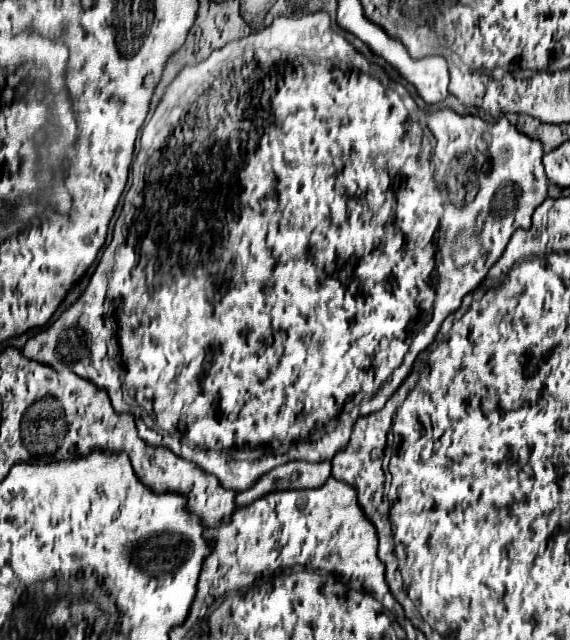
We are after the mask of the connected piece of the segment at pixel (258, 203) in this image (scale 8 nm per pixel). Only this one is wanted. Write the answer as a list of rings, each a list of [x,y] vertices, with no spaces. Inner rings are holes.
[[[280,16],[272,22],[272,24],[276,24],[276,30],[274,32],[270,30],[271,24],[260,29],[260,31],[252,32],[241,40],[226,44],[222,50],[220,48],[214,50],[206,60],[202,60],[202,62],[198,62],[194,66],[186,66],[186,68],[182,68],[182,72],[178,72],[178,76],[172,82],[188,82],[188,88],[184,88],[182,92],[176,90],[178,102],[176,104],[170,104],[170,108],[166,108],[164,102],[160,102],[149,122],[142,128],[142,148],[140,148],[140,152],[136,154],[136,158],[132,162],[132,186],[126,192],[122,214],[120,214],[120,218],[118,218],[118,222],[114,226],[114,238],[105,246],[100,262],[98,262],[98,266],[96,266],[96,270],[94,270],[94,274],[92,274],[92,278],[90,278],[84,294],[60,314],[62,318],[58,318],[48,328],[36,332],[26,342],[26,346],[22,348],[22,354],[26,358],[30,358],[30,360],[36,360],[36,362],[42,362],[42,364],[50,364],[58,372],[72,370],[74,374],[82,376],[84,380],[94,382],[98,388],[104,388],[108,392],[108,396],[110,396],[112,406],[114,406],[116,412],[128,412],[128,414],[134,416],[136,428],[138,428],[138,436],[146,444],[150,444],[150,446],[164,446],[164,448],[172,450],[176,456],[180,456],[180,458],[196,464],[204,472],[216,476],[224,488],[230,488],[230,490],[236,490],[236,492],[242,492],[242,490],[254,486],[266,472],[270,472],[276,466],[282,466],[286,462],[292,462],[292,460],[324,462],[324,460],[332,460],[338,452],[342,452],[342,448],[346,448],[348,442],[350,442],[350,432],[352,432],[354,422],[360,416],[366,416],[370,412],[380,410],[384,406],[382,402],[386,402],[384,398],[392,396],[392,388],[386,388],[386,384],[394,376],[394,368],[398,368],[398,364],[402,364],[402,356],[406,356],[406,352],[410,350],[410,344],[414,342],[414,338],[420,336],[420,332],[430,332],[430,338],[424,338],[424,334],[422,334],[422,338],[418,338],[418,348],[420,350],[424,350],[428,344],[434,342],[434,338],[438,334],[438,328],[444,322],[444,318],[450,312],[454,312],[454,310],[460,308],[462,298],[470,290],[474,290],[478,284],[482,284],[482,280],[486,278],[490,266],[502,256],[502,252],[504,252],[510,236],[514,234],[514,230],[518,230],[518,228],[530,228],[530,218],[532,218],[534,208],[542,200],[546,200],[546,196],[548,196],[546,194],[548,192],[548,178],[546,178],[544,166],[542,166],[542,154],[544,152],[542,152],[542,142],[540,140],[530,140],[530,136],[522,136],[522,132],[518,132],[518,128],[514,128],[506,118],[502,118],[498,122],[484,122],[482,118],[478,118],[474,114],[464,114],[462,116],[462,114],[456,114],[450,108],[444,108],[443,110],[436,111],[436,117],[428,117],[428,129],[436,140],[436,148],[434,148],[434,154],[432,156],[432,148],[430,148],[430,138],[428,136],[410,136],[410,132],[408,132],[410,130],[410,126],[408,126],[408,112],[404,108],[402,98],[396,94],[394,88],[384,86],[382,82],[378,82],[372,76],[360,78],[362,76],[360,70],[354,70],[354,68],[342,70],[342,68],[338,68],[336,61],[341,58],[324,58],[324,56],[314,56],[314,54],[302,54],[302,48],[312,48],[312,46],[302,46],[302,42],[290,42],[290,44],[288,42],[286,44],[282,42],[282,46],[280,46],[280,40],[276,40],[276,46],[274,46],[274,40],[272,38],[274,36],[276,38],[280,38],[280,36],[284,38],[284,24],[286,24],[284,20],[290,20],[290,18],[300,18],[300,16]],[[450,164],[456,164],[456,172],[458,172],[456,178],[458,180],[454,180],[452,186],[446,182],[448,194],[446,194],[444,208],[442,208],[442,194],[440,194],[438,183],[443,183],[446,166],[450,166]],[[440,220],[442,220],[442,226],[444,226],[446,234],[444,234],[444,242],[440,244],[440,254],[438,254],[436,234],[438,234],[438,228],[440,228]]]

